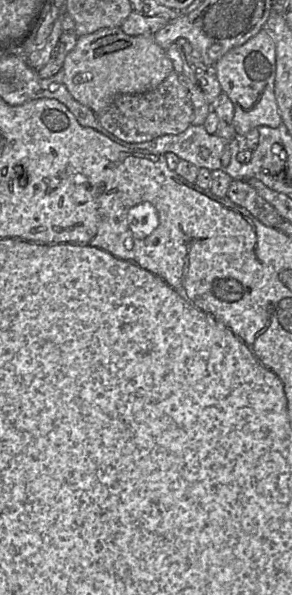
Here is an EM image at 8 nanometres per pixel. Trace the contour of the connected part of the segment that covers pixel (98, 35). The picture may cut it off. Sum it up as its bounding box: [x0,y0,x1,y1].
[61,28,174,115]

